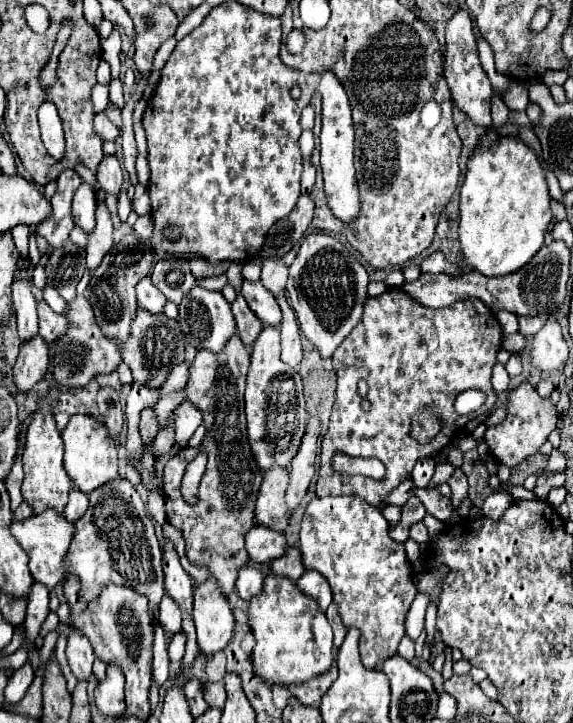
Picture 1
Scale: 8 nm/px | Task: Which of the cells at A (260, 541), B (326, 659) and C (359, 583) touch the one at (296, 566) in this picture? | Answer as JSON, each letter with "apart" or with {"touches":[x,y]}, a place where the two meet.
{"A":{"touches":[280,555]},"B":{"touches":[284,576]},"C":{"touches":[302,563]}}

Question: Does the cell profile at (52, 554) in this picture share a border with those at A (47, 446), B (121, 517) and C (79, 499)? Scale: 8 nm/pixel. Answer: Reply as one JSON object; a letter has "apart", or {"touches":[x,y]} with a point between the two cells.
{"A":{"touches":[49,509]},"B":{"touches":[66,552]},"C":{"touches":[66,519]}}

